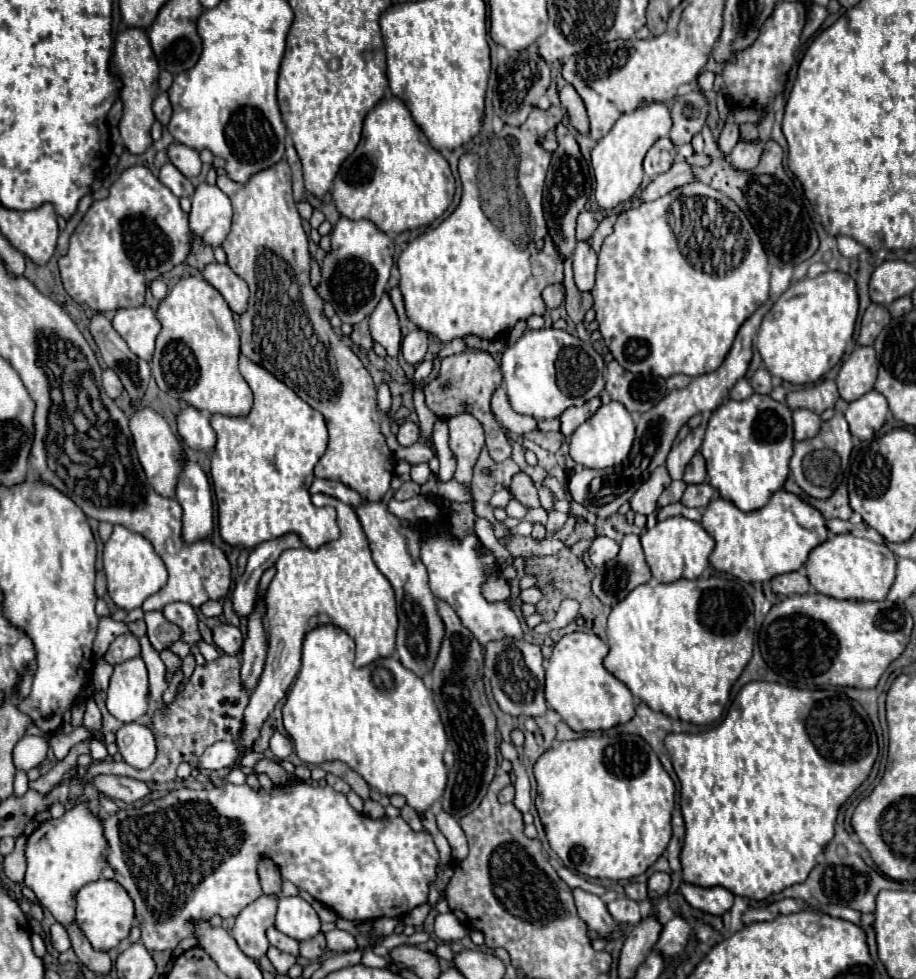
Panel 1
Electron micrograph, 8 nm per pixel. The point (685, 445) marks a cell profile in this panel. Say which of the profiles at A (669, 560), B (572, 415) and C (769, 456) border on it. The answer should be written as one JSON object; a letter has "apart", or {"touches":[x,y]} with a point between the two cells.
{"A":"apart","B":"apart","C":{"touches":[702,438]}}

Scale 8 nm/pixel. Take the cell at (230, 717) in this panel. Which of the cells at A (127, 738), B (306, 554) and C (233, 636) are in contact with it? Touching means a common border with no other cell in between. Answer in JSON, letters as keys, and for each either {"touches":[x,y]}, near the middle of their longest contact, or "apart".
{"A":{"touches":[153,759]},"B":{"touches":[243,715]},"C":{"touches":[229,654]}}

